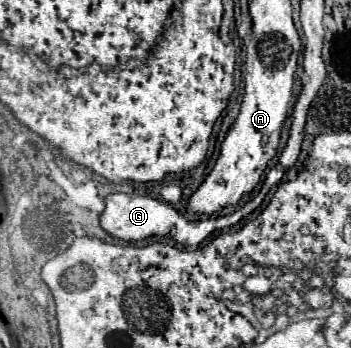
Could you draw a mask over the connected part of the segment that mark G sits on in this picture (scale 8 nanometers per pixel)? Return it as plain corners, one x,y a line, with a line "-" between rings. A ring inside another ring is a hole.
266,180
266,184
262,186
262,190
250,200
246,202
242,208
238,208
236,212
232,214
226,214
226,216
210,216
210,218
204,218
204,220
186,220
180,212
176,212
174,206
162,202
162,200
154,200
150,196
138,196
138,194
124,194
124,192
116,192
116,194
110,194
106,196
106,210
102,212
100,216
100,226
110,232
112,236
120,238
120,240
128,240
128,242
136,242
136,240
144,240
144,238
150,238
150,236
170,236
174,242
180,242
184,246
192,246
196,248
204,238
208,238
214,230
222,230
222,228
230,228
234,226
236,222
240,222
244,216
248,216
250,212
254,212
268,188
272,186
270,180

